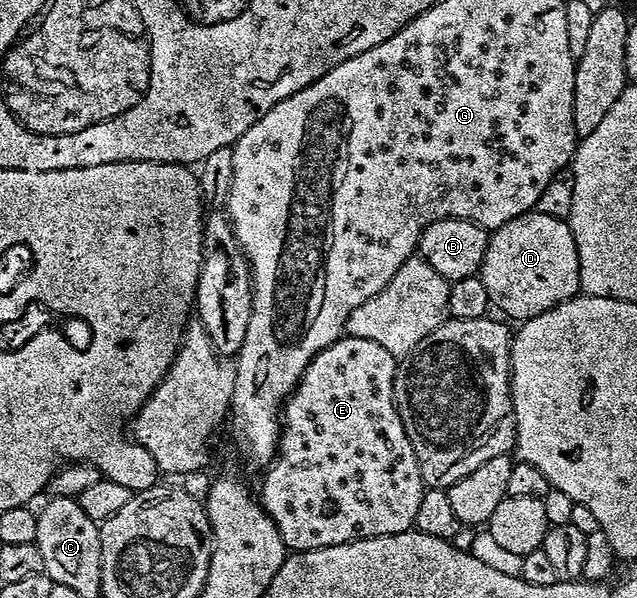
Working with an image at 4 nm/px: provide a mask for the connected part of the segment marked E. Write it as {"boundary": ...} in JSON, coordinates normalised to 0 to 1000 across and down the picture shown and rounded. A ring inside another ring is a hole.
{"boundary":[[[538,562],[518,580],[507,584],[491,604],[484,609],[463,657],[452,666],[443,684],[443,722],[436,739],[436,756],[424,776],[413,786],[414,799],[408,804],[405,836],[414,846],[424,868],[436,881],[447,913],[458,921],[480,918],[510,918],[520,911],[535,911],[551,905],[567,905],[576,898],[604,898],[620,891],[639,891],[653,876],[656,841],[662,841],[662,828],[669,816],[656,768],[650,751],[644,747],[644,734],[637,734],[637,721],[631,714],[631,701],[622,686],[619,661],[619,634],[625,615],[623,599],[579,567]]]}

